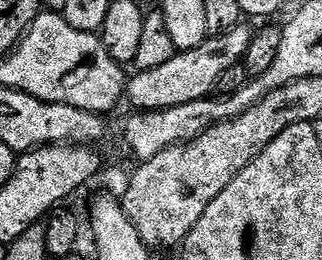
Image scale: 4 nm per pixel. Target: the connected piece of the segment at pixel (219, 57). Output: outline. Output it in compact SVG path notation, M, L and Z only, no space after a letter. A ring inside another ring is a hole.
M240 24L224 35L207 36L206 41L200 43L200 47L192 47L192 51L175 52L174 57L168 59L168 63L155 67L153 71L135 72L126 83L125 104L130 104L134 111L153 111L171 109L184 103L196 103L211 96L218 84L218 77L224 75L228 67L239 64L248 51L252 36L252 29L248 25Z

